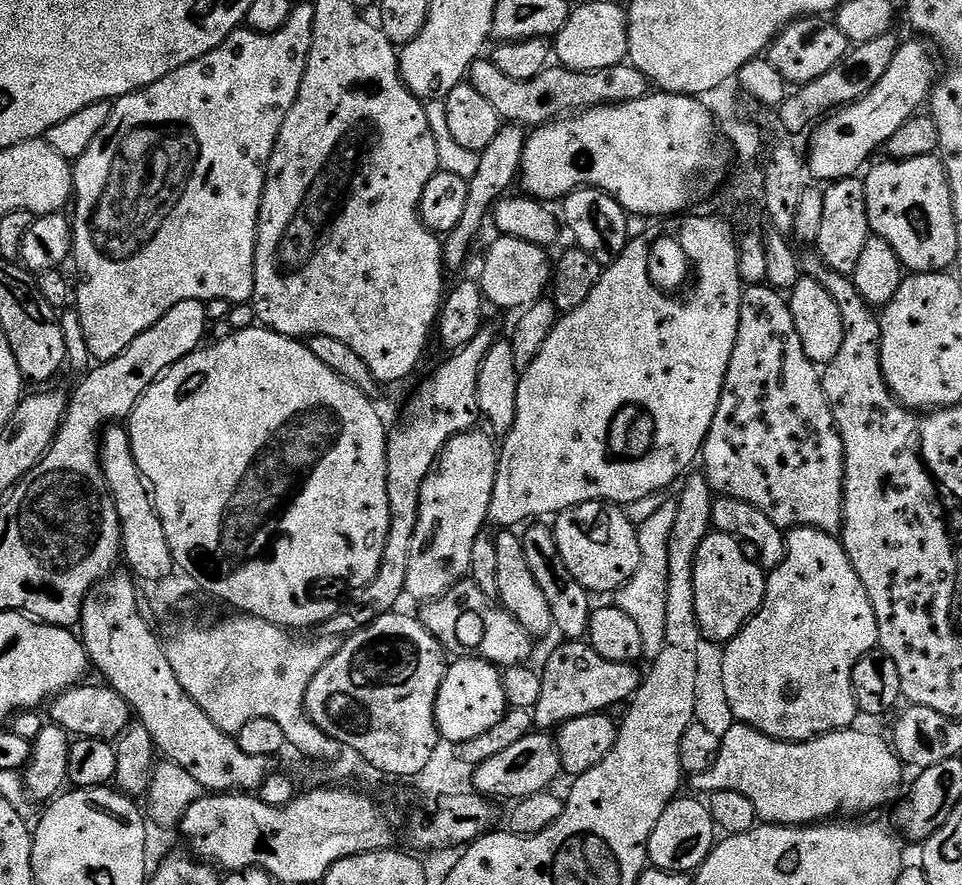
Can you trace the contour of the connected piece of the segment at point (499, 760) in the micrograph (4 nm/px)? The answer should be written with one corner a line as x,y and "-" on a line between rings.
534,730
526,738
512,743
507,750
499,752
495,758
475,765
472,786
479,795
493,801
515,802
530,798
530,794
549,791
559,776
562,776
562,769
555,739
543,731

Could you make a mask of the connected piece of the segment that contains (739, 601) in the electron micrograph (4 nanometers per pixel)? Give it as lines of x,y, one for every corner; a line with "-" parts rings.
715,530
709,532
702,546
698,546
698,554
694,562
694,610
698,614
701,637
705,641
713,640
717,646
723,646
734,639
762,606
767,585
765,569
749,555
741,541
735,536
727,536

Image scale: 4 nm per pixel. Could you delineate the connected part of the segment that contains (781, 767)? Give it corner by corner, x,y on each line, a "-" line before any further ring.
739,722
733,728
723,729
720,737
718,758
710,770
702,770
691,777
693,793
711,794
722,790
734,790
743,794
754,805
757,817
766,824
786,824
807,826
831,821
841,812
848,818
851,812
864,812
875,804
884,804
900,788
900,779
906,773
895,751
887,739
872,732
856,732
855,727
839,732
828,732
825,736
815,736
812,740
775,740
750,726

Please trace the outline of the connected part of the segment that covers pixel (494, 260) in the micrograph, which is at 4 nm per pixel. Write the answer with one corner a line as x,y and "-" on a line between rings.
509,236
495,237
482,264
482,276
478,278
485,299
506,310
523,310
536,300
543,299
551,283
552,262
549,253
530,242

